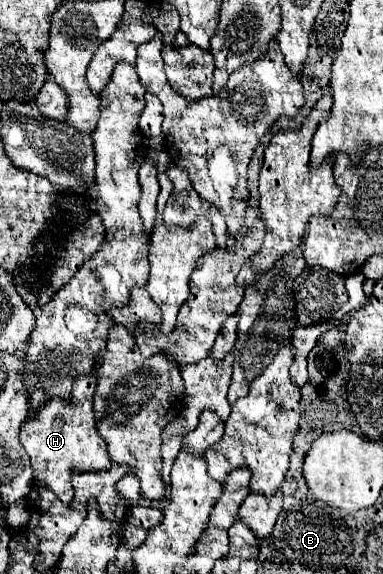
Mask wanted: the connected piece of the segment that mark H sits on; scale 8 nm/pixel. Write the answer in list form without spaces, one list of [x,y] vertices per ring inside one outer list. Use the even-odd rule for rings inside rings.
[[[95,366],[89,374],[77,376],[71,388],[71,400],[51,398],[45,402],[39,412],[21,426],[21,444],[31,456],[33,478],[41,486],[51,488],[61,502],[71,502],[73,486],[71,476],[73,472],[91,472],[91,470],[105,470],[111,466],[107,454],[107,442],[101,438],[97,430],[97,420],[93,416],[93,394],[97,386],[97,372]]]

